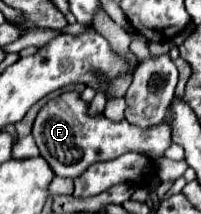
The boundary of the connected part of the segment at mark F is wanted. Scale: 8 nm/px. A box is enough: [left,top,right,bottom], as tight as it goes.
[33,92,171,178]

